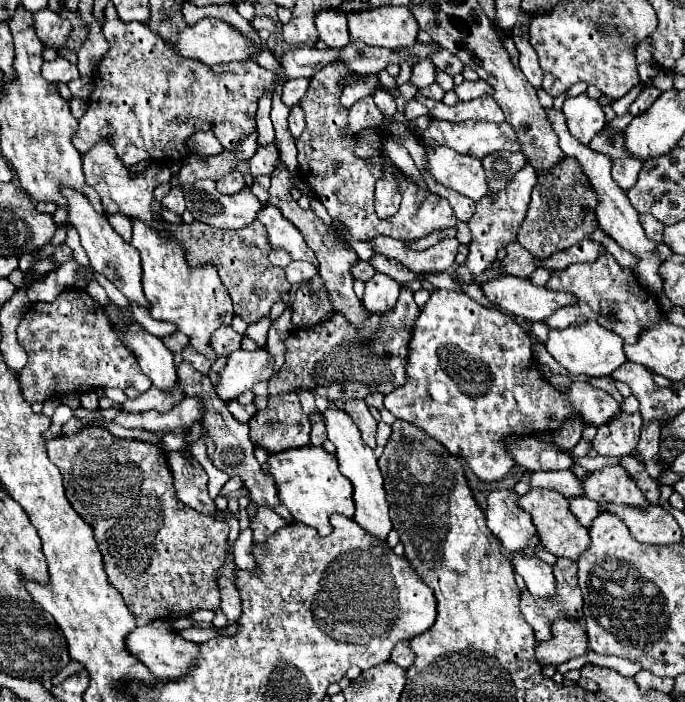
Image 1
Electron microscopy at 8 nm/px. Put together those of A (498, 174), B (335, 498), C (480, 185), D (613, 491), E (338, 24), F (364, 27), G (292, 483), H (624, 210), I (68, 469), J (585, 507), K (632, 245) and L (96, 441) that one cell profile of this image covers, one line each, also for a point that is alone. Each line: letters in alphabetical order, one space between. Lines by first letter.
A
B G
C
D
E
F
H K
I L
J

